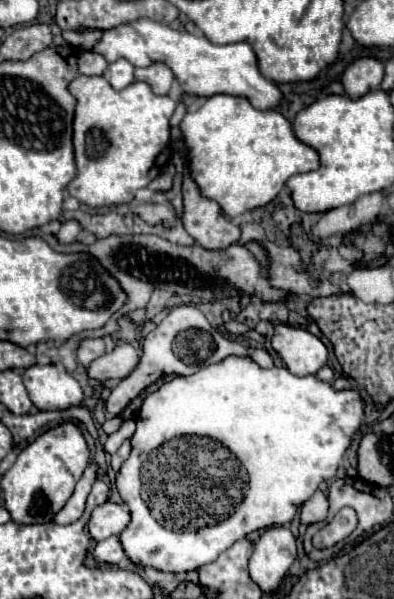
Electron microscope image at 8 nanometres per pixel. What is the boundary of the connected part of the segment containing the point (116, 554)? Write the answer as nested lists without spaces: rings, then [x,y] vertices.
[[[113,535],[113,537],[107,537],[103,541],[97,543],[97,547],[93,549],[93,557],[101,563],[113,563],[117,565],[125,553],[123,553],[123,545],[119,541],[119,535]]]

